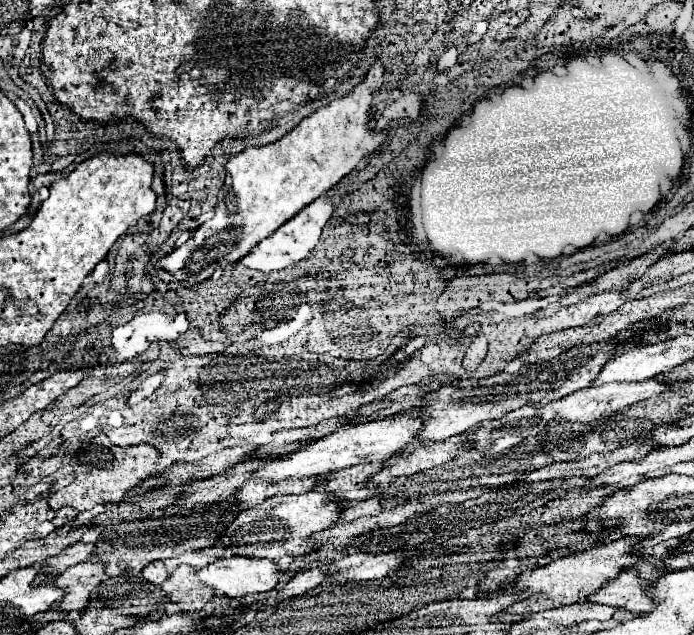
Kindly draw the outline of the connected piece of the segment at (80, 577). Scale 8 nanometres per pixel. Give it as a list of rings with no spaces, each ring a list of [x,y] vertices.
[[[90,560],[64,570],[54,580],[56,586],[60,586],[66,594],[62,602],[62,610],[84,612],[90,602],[92,588],[96,588],[104,580],[106,580],[106,572],[104,572],[104,562],[100,560]]]

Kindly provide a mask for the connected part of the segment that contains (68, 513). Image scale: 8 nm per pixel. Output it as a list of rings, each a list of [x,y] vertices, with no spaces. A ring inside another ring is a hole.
[[[62,508],[62,510],[58,510],[58,512],[56,512],[56,516],[54,516],[52,524],[54,524],[56,528],[60,528],[60,526],[64,526],[66,522],[70,522],[76,514],[78,514],[78,512],[76,512],[74,508]]]

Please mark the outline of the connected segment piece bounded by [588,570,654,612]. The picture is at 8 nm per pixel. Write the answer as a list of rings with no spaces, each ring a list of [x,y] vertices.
[[[628,570],[620,574],[620,578],[600,588],[594,596],[588,596],[588,602],[626,608],[630,612],[650,612],[654,608],[654,598],[646,594],[646,586],[646,580],[638,578],[634,570]]]

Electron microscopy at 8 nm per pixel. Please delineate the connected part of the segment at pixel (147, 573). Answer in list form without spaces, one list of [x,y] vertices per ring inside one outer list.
[[[156,560],[156,562],[150,562],[144,570],[142,570],[142,578],[146,582],[152,582],[152,584],[162,584],[166,578],[168,578],[168,572],[164,568],[164,562],[162,560]]]

